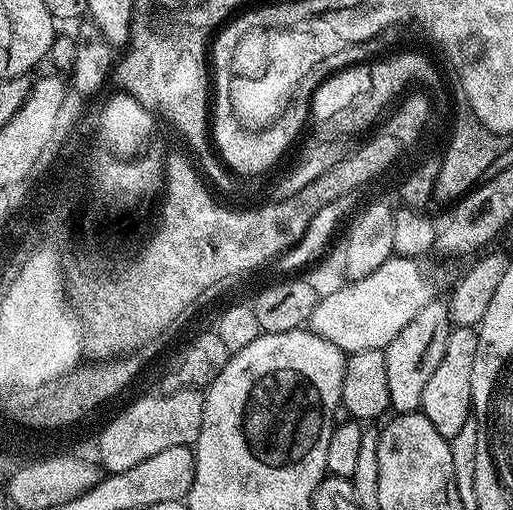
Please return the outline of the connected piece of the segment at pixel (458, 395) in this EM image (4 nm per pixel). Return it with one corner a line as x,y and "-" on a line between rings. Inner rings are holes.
453,327
446,338
446,354
442,354
442,363
434,370
430,382
426,382
426,390
422,390
420,411
448,441
466,426
474,412
470,374
474,370
474,354
478,350
478,332
476,328

